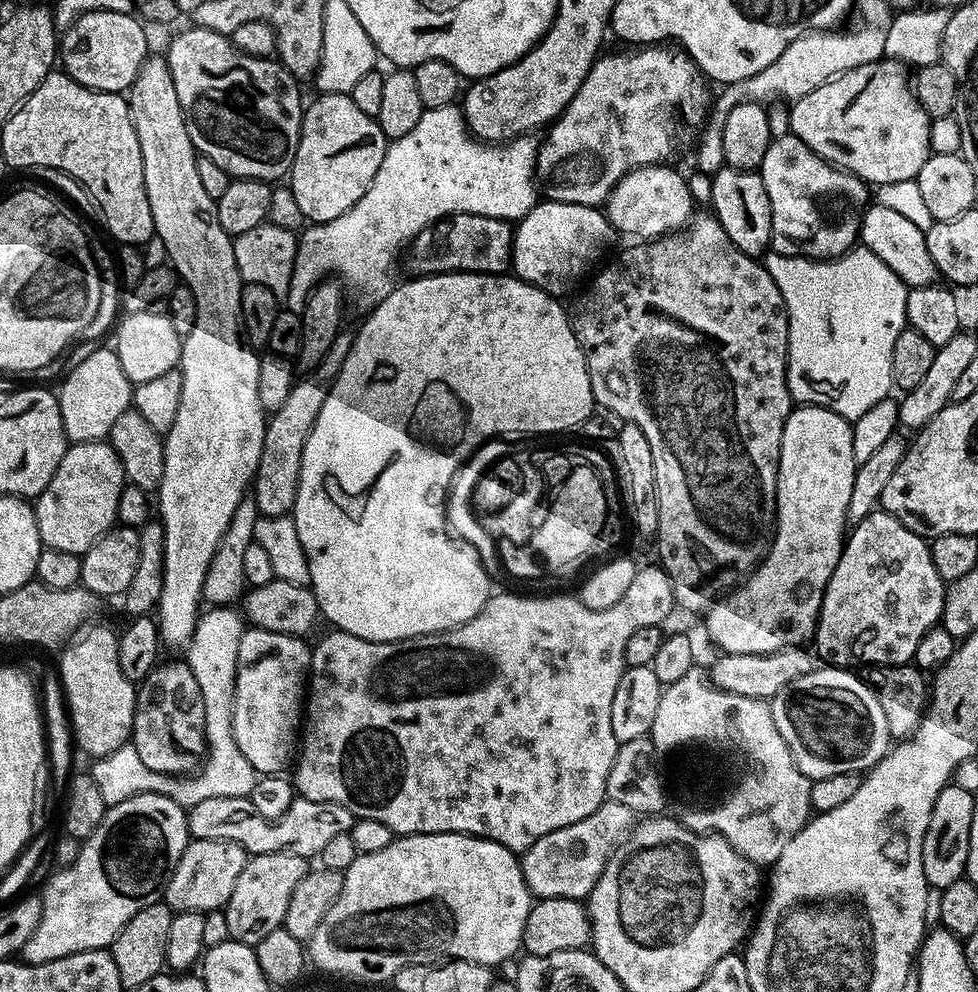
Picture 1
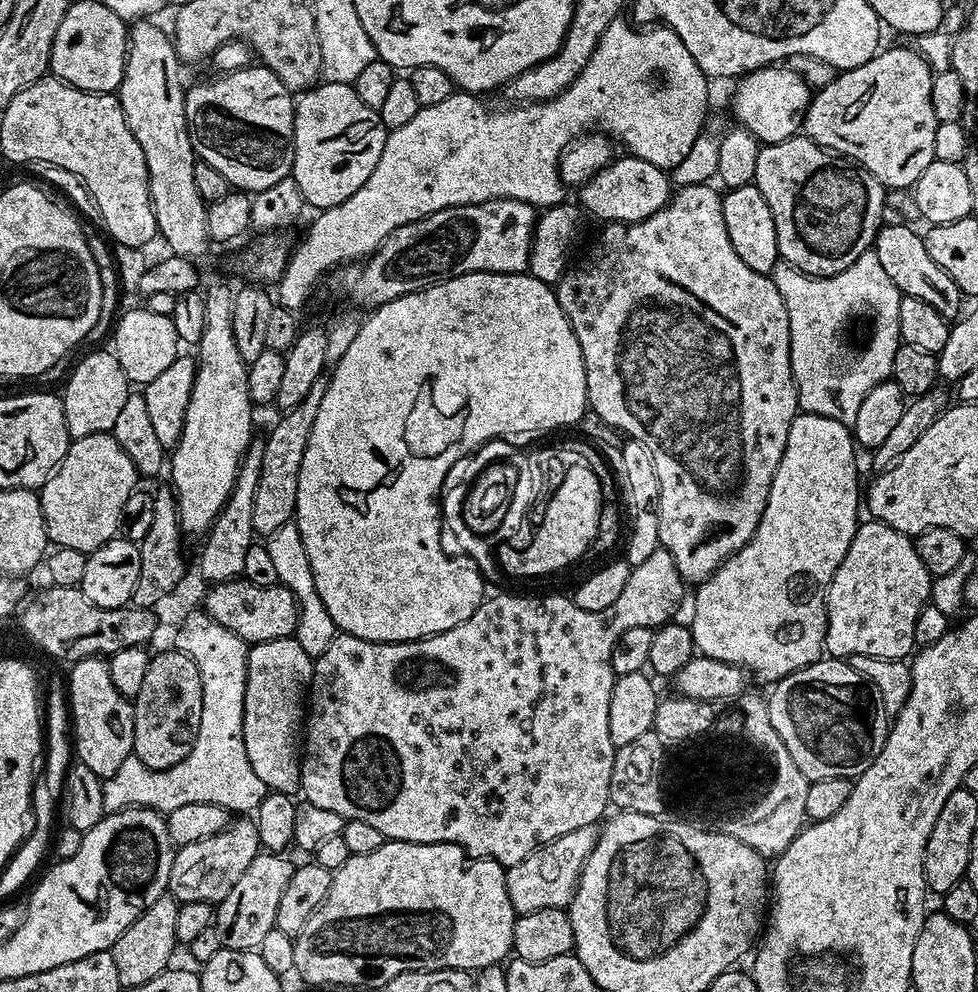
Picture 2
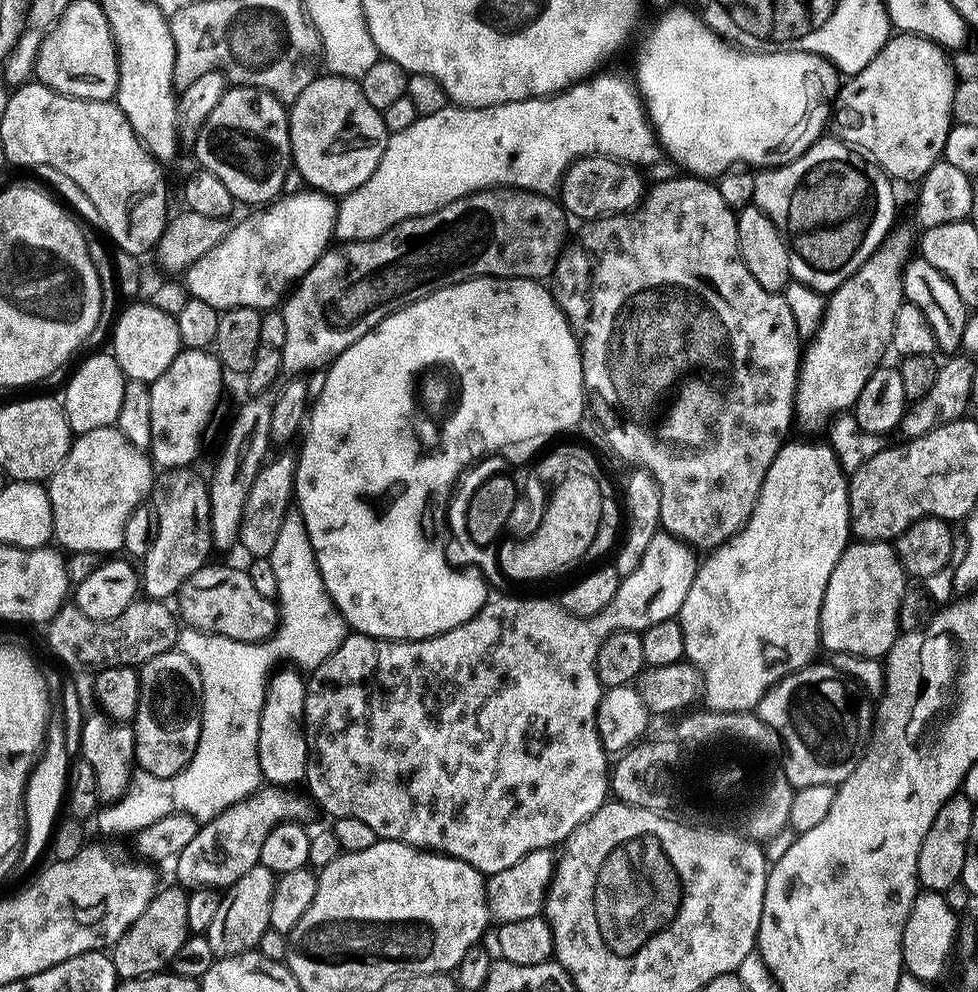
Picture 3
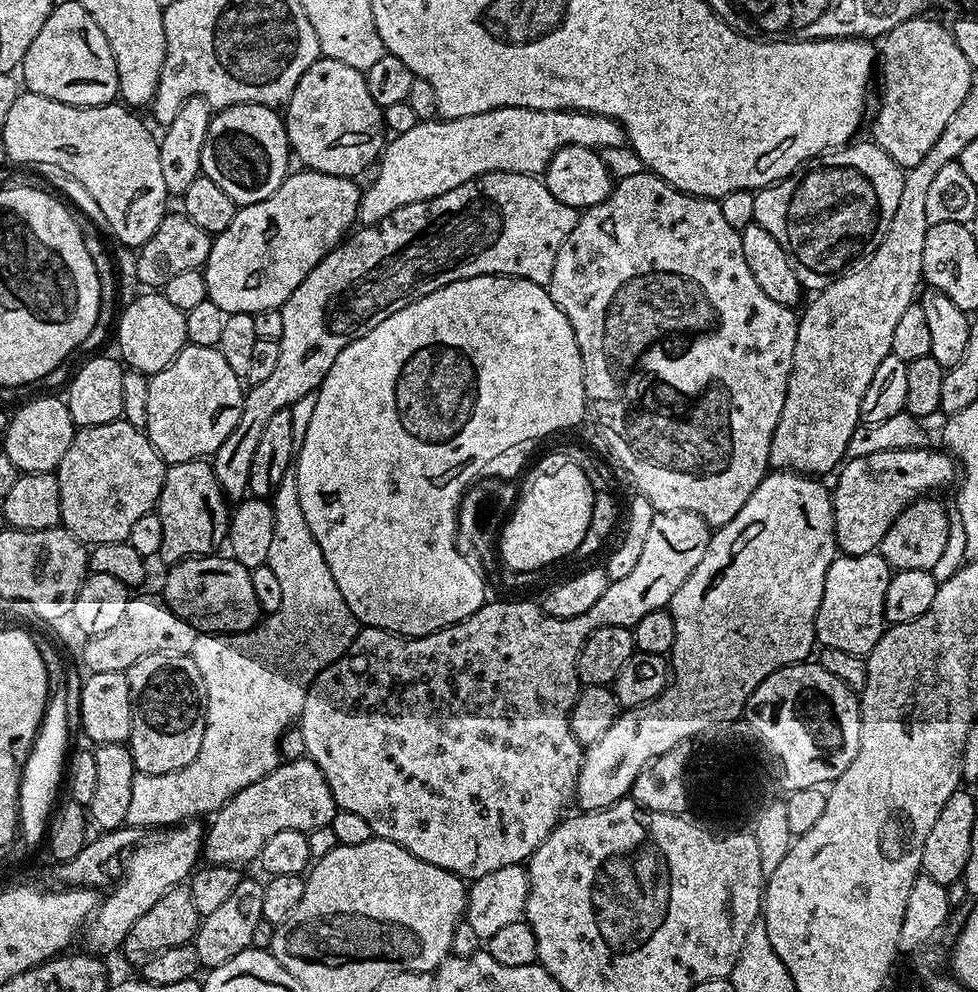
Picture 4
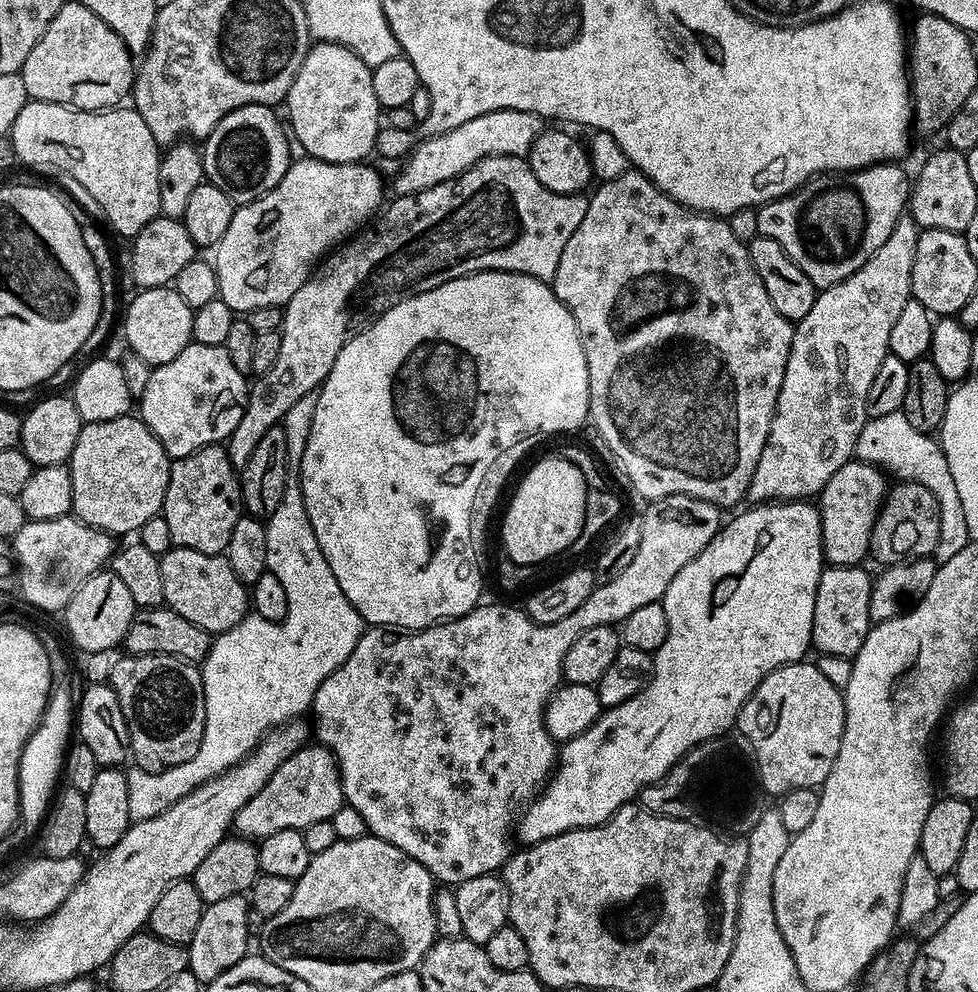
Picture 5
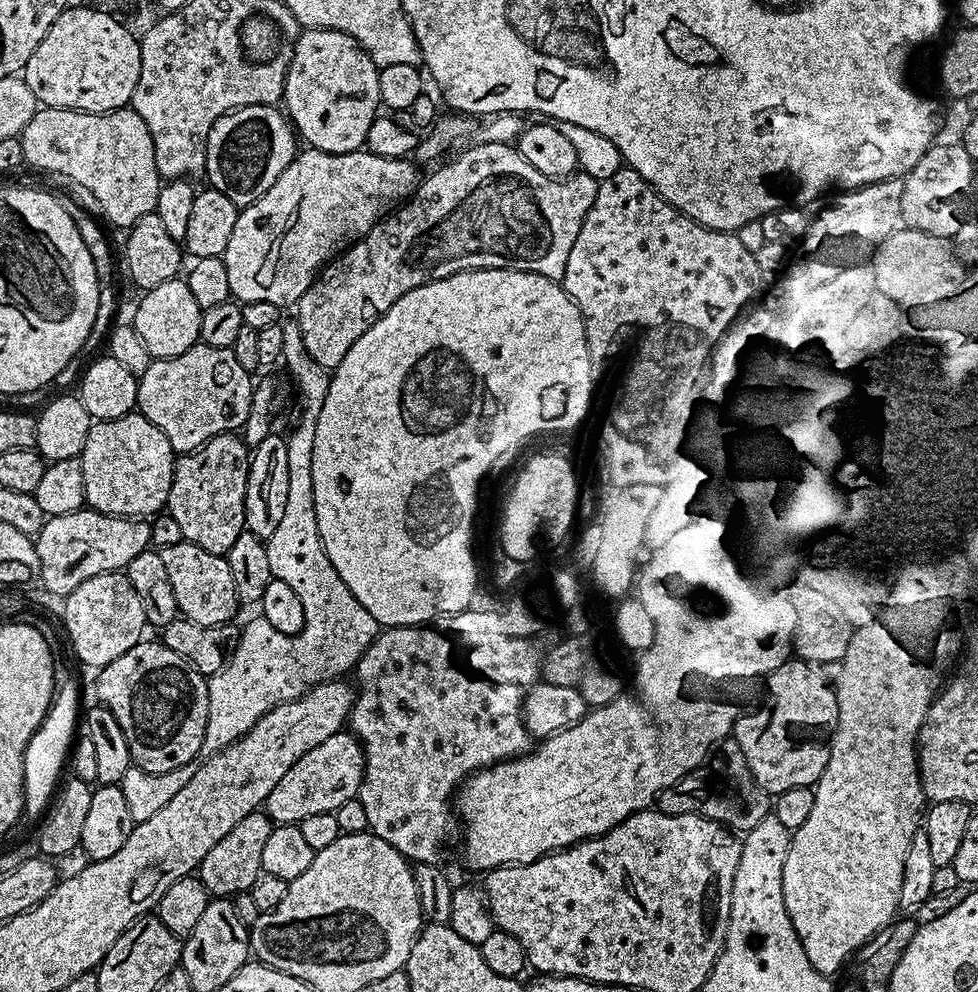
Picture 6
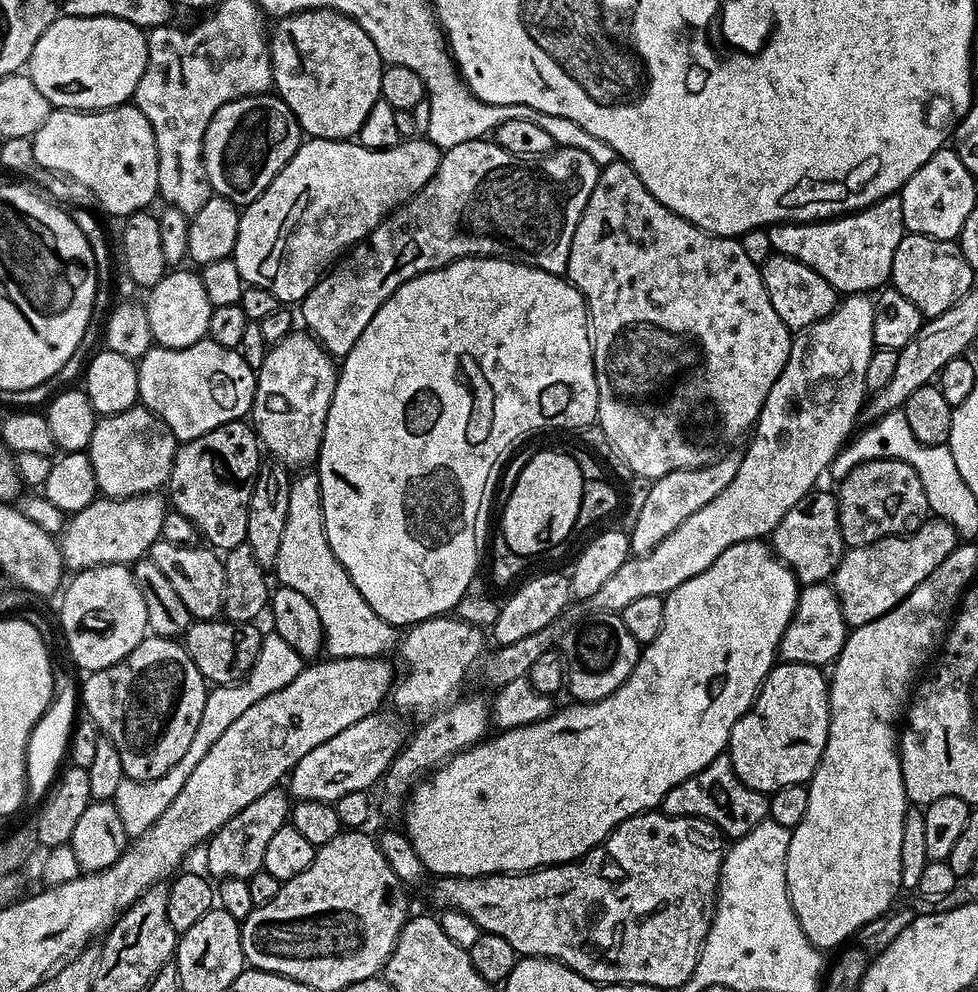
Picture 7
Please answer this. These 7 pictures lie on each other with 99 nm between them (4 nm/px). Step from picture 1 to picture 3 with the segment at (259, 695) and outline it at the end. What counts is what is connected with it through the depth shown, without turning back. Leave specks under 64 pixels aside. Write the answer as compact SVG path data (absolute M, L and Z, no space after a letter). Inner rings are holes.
M284 666L271 673L258 726L260 775L272 786L296 786L308 774L308 733L304 731L306 680L295 667Z

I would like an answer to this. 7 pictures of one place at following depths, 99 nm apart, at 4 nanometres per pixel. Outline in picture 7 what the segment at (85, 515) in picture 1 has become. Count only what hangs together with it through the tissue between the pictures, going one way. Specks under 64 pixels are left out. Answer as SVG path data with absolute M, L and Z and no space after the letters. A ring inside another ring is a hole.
M127 408L113 416L100 416L86 449L101 497L125 500L131 496L159 493L172 473L178 441L176 435L151 410Z

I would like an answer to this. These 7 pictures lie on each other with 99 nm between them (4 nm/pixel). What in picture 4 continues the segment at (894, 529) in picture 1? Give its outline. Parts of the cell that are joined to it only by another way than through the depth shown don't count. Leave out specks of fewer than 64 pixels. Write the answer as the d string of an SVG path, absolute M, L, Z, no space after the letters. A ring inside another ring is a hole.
M876 552L861 556L837 555L826 570L826 586L816 615L816 644L820 648L853 651L852 644L864 644L865 653L872 652L886 627L884 607L887 587L894 570Z

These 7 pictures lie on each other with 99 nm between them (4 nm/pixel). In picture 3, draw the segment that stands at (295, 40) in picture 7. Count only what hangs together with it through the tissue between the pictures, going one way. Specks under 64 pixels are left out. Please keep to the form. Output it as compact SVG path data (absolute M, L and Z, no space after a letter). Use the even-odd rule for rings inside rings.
M331 74L317 75L310 86L298 94L298 98L290 105L288 129L292 143L292 164L300 172L303 183L309 189L325 192L333 198L347 196L362 186L370 174L374 174L374 166L378 166L390 135L388 127L384 125L384 114L366 102L366 94L362 94L359 83L350 76Z

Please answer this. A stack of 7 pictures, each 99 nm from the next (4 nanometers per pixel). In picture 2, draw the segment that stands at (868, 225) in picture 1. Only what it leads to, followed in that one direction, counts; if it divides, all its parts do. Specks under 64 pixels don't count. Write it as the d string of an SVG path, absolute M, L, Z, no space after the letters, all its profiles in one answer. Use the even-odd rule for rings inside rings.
M885 223L876 234L874 250L878 254L878 262L882 262L882 270L894 282L894 286L899 288L901 293L914 298L922 298L922 302L930 302L938 314L949 318L956 318L961 315L960 300L962 293L959 286L926 254L923 235L912 228L907 228L904 224Z

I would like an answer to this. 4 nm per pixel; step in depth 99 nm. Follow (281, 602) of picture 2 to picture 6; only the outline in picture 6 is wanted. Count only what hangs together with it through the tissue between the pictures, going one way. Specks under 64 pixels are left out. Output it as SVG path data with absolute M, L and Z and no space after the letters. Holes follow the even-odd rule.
M187 542L166 546L159 549L159 554L166 565L170 587L174 589L174 598L183 619L198 622L198 626L218 626L233 619L238 601L234 590L234 574L230 574L227 556L210 554L210 550L202 550L202 546Z

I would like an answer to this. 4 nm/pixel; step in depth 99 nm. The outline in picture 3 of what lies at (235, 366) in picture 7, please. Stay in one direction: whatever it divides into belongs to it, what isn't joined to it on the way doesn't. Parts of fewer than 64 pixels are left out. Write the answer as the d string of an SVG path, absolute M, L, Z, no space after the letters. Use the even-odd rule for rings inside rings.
M184 348L166 366L166 370L150 385L150 459L161 469L186 468L200 452L200 439L220 404L220 391L224 388L225 369L220 359L211 351L202 348Z

